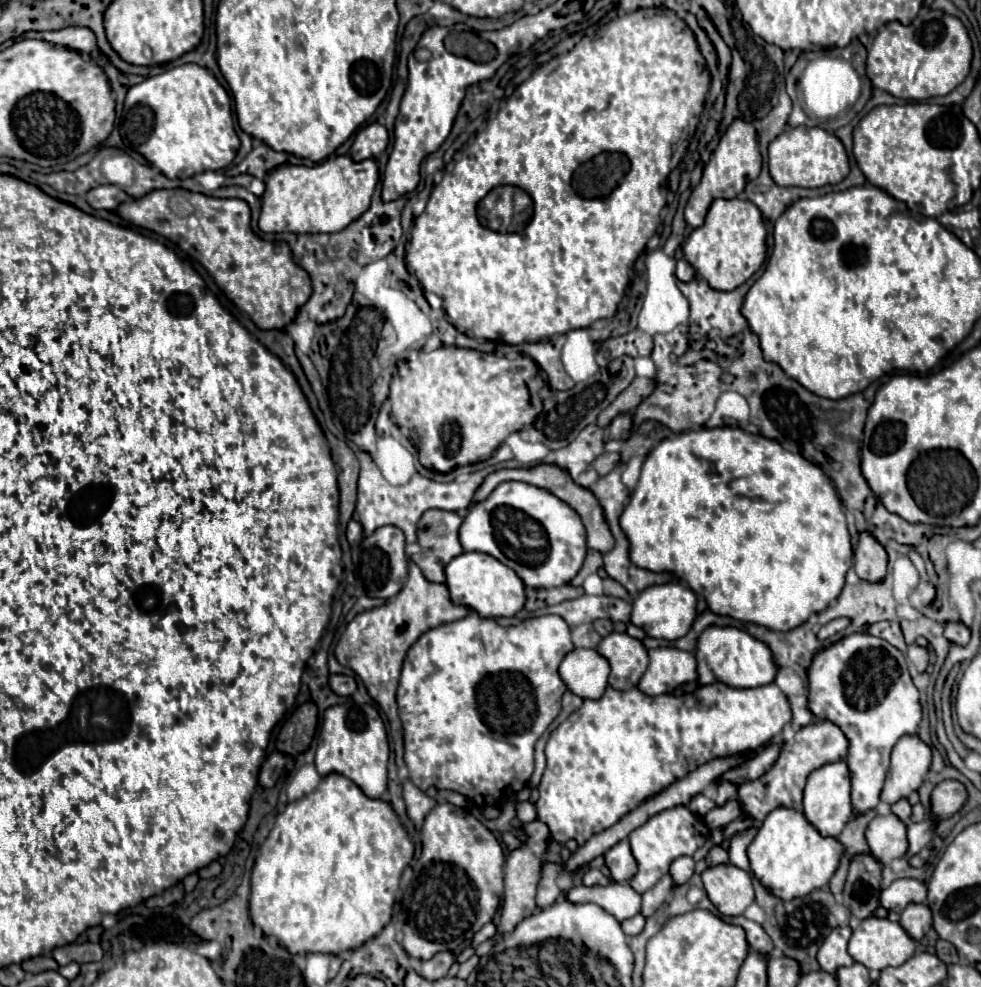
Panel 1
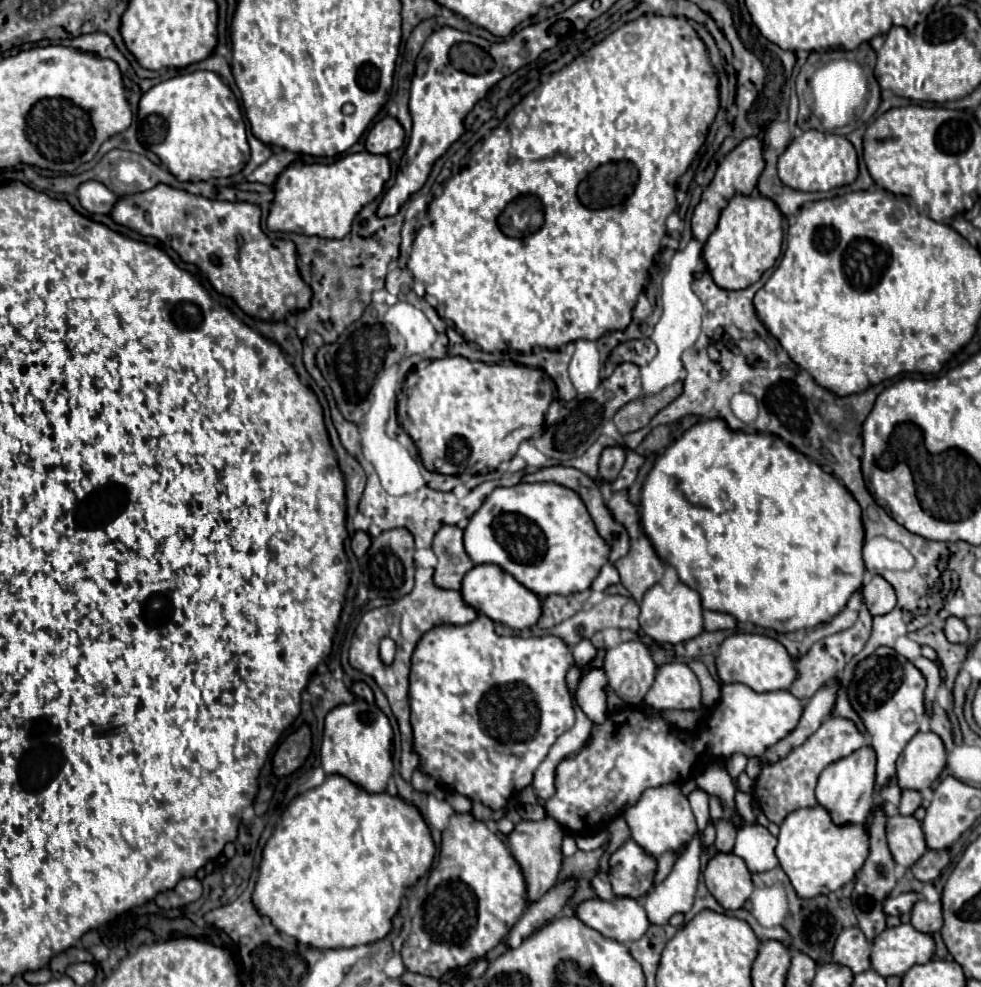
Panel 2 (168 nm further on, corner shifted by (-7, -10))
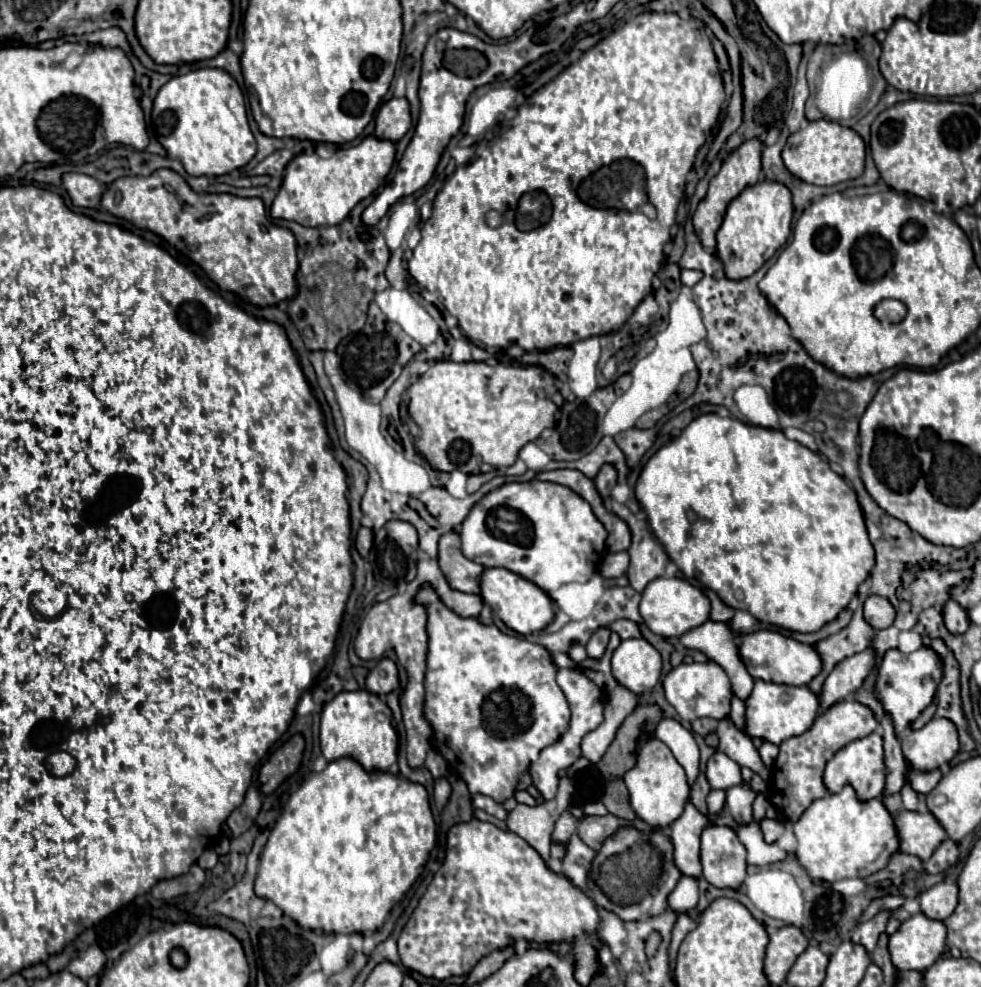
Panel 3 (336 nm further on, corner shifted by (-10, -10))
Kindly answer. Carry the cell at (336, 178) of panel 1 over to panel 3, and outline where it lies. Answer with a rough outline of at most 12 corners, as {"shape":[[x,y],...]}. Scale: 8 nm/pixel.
{"shape":[[374,135],[286,165],[272,217],[342,223],[390,173]]}

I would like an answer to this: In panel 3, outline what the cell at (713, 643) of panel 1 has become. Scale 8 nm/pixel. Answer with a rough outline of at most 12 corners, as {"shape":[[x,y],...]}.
{"shape":[[776,631],[744,635],[754,679],[808,685],[822,671],[814,645]]}

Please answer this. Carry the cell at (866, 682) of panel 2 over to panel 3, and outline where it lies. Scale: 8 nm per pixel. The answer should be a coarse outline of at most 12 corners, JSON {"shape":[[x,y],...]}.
{"shape":[[890,649],[876,697],[902,733],[932,703],[942,657]]}

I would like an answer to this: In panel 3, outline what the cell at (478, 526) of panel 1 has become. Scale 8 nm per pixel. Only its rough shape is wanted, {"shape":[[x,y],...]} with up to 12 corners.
{"shape":[[558,483],[470,509],[462,553],[552,593],[586,583],[606,529]]}

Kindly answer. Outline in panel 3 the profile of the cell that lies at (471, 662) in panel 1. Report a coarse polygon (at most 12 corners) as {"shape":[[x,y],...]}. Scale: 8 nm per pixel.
{"shape":[[430,583],[424,715],[502,803],[570,721],[550,653]]}

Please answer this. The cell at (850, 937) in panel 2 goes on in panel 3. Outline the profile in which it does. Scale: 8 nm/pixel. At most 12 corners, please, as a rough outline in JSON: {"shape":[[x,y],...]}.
{"shape":[[880,911],[870,921],[858,923],[854,943],[862,943],[870,953],[878,935],[884,933],[892,911]]}

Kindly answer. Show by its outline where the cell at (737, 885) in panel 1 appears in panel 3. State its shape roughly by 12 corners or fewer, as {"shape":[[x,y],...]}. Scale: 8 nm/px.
{"shape":[[710,823],[700,837],[708,883],[738,889],[746,849],[734,829]]}

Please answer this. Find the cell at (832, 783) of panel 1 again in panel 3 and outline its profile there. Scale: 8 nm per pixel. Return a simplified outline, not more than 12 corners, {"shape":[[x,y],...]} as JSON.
{"shape":[[882,737],[842,747],[826,765],[830,793],[852,785],[866,801],[884,791]]}

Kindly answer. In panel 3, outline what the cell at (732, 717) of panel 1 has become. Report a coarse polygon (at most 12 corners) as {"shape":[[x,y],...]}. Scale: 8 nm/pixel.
{"shape":[[756,681],[746,735],[780,745],[820,709],[810,687]]}

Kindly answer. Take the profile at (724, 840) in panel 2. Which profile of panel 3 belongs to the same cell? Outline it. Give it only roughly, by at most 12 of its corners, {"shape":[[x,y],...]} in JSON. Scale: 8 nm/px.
{"shape":[[750,783],[726,791],[728,813],[738,823],[752,821],[756,791]]}

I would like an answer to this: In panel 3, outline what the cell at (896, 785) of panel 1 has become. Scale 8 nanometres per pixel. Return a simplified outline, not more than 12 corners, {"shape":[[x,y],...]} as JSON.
{"shape":[[944,717],[910,731],[902,753],[916,771],[948,765],[956,725]]}

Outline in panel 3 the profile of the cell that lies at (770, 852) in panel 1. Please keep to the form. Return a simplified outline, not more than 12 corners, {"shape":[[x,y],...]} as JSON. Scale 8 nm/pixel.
{"shape":[[852,785],[794,823],[814,881],[868,877],[900,847],[882,797]]}

